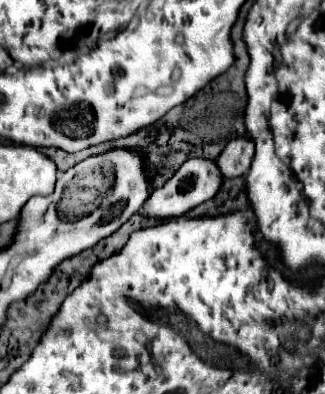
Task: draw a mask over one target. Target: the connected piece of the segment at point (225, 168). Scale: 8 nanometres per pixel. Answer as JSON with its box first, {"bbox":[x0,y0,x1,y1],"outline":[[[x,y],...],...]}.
{"bbox":[216,136,254,180],"outline":[[[246,136],[230,140],[226,144],[226,148],[222,150],[222,154],[216,158],[222,178],[228,180],[228,178],[244,176],[250,168],[252,156],[254,156],[254,142],[252,140],[248,140]]]}

